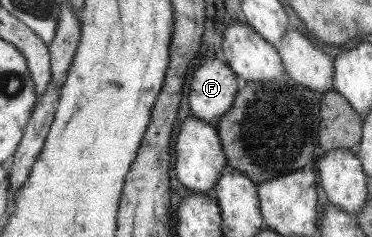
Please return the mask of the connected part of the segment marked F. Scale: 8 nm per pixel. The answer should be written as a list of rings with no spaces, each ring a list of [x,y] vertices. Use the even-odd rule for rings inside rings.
[[[206,58],[195,64],[185,88],[191,114],[216,126],[234,105],[240,82],[235,72],[218,58]]]

